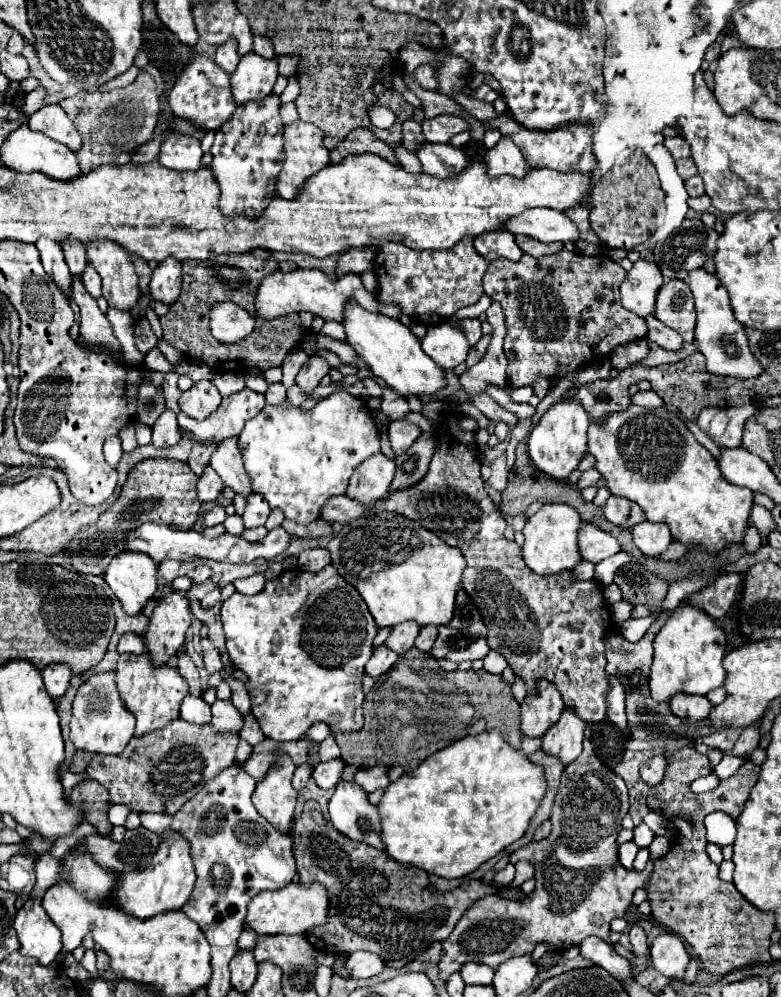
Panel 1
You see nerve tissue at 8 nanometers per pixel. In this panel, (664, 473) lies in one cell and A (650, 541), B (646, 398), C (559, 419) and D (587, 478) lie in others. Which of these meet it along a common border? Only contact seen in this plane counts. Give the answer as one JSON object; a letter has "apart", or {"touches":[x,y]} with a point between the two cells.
{"A":{"touches":[664,523]},"B":{"touches":[647,406]},"C":{"touches":[586,436]},"D":{"touches":[599,473]}}

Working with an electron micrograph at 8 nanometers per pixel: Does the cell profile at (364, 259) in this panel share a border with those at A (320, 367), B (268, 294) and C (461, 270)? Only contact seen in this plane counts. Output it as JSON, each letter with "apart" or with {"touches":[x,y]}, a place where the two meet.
{"A":"apart","B":{"touches":[350,272]},"C":{"touches":[373,259]}}

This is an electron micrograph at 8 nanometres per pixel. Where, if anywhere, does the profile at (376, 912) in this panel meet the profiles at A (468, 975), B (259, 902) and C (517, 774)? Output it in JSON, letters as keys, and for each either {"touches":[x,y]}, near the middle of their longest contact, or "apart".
{"A":"apart","B":{"touches":[328,902]},"C":{"touches":[407,865]}}

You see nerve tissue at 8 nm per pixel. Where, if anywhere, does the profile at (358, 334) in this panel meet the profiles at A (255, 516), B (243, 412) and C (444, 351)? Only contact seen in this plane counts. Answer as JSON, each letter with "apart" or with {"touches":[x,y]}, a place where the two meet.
{"A":"apart","B":"apart","C":{"touches":[429,356]}}

